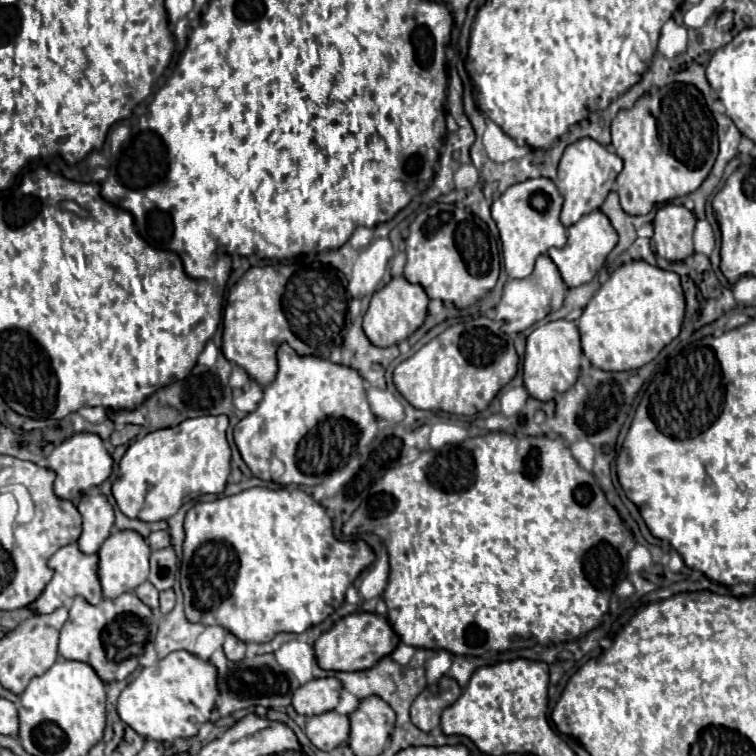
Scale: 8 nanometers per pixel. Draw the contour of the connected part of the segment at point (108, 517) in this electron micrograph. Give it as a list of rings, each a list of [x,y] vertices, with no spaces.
[[[82,495],[78,503],[78,511],[82,515],[82,535],[78,539],[78,547],[82,553],[92,555],[100,549],[114,525],[114,511],[104,495]]]

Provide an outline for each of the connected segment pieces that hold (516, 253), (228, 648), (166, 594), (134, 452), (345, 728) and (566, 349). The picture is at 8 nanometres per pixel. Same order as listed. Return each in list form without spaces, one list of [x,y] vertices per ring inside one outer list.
[[[538,177],[512,185],[506,193],[492,203],[492,217],[500,231],[504,269],[512,279],[524,279],[534,271],[536,257],[544,255],[550,247],[566,245],[566,229],[560,223],[562,195],[550,179]]]
[[[226,635],[224,641],[224,653],[230,661],[242,661],[242,657],[246,655],[246,643],[242,643],[240,639],[236,639],[234,635]]]
[[[172,589],[160,593],[160,613],[170,613],[170,609],[174,607],[174,603],[176,603],[176,597],[174,597]]]
[[[196,417],[172,429],[160,429],[136,439],[120,459],[112,495],[118,509],[140,521],[166,521],[184,503],[198,495],[222,493],[230,475],[230,445],[226,441],[228,417]]]
[[[328,711],[322,715],[310,717],[304,731],[306,731],[308,739],[320,751],[332,751],[348,741],[350,725],[348,725],[346,715],[338,715],[336,711]]]
[[[558,319],[546,325],[536,327],[526,339],[526,353],[524,353],[524,387],[528,389],[530,397],[538,401],[552,401],[556,395],[564,393],[576,383],[580,371],[580,335],[574,321]]]

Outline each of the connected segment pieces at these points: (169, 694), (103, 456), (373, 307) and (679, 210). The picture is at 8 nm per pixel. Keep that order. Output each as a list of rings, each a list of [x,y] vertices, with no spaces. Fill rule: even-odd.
[[[174,651],[156,665],[144,667],[140,675],[120,693],[116,709],[120,719],[144,739],[174,743],[198,733],[198,729],[210,719],[216,697],[216,667],[188,651]]]
[[[78,433],[72,435],[70,439],[62,441],[48,457],[48,469],[56,473],[54,481],[54,493],[60,499],[66,501],[76,501],[82,493],[90,491],[92,487],[98,487],[104,479],[110,477],[112,473],[112,457],[104,449],[104,443],[98,435],[92,433]]]
[[[394,277],[386,287],[376,291],[370,299],[370,307],[364,315],[364,333],[372,345],[390,347],[408,339],[426,319],[428,295],[420,285],[408,283],[404,277]]]
[[[662,205],[656,211],[656,217],[654,217],[654,237],[652,237],[652,241],[654,241],[656,255],[666,259],[666,261],[684,261],[690,255],[694,255],[694,243],[692,243],[694,225],[696,225],[696,217],[684,205]]]

